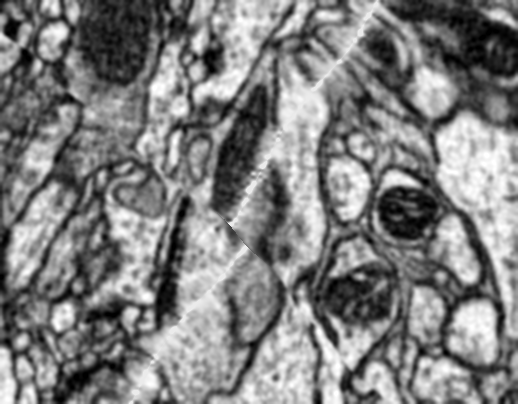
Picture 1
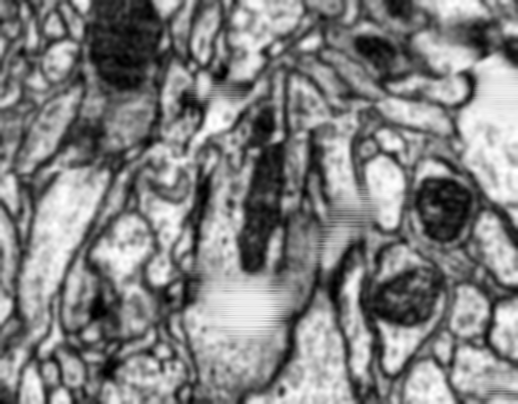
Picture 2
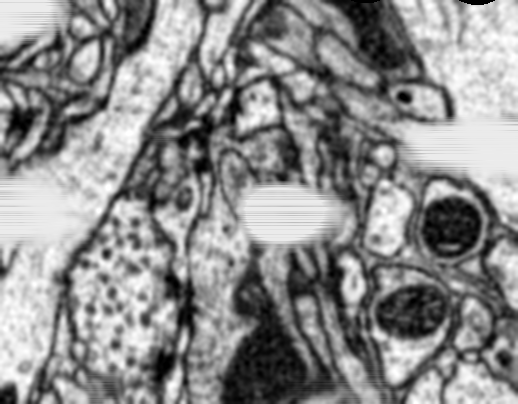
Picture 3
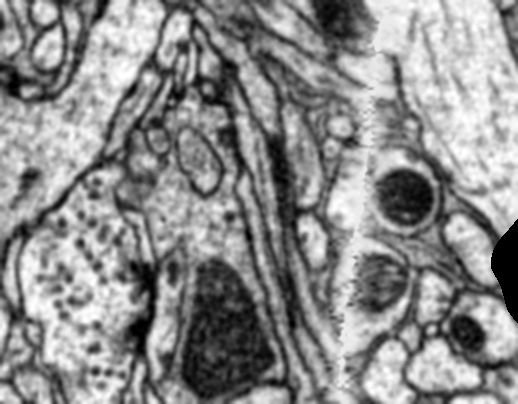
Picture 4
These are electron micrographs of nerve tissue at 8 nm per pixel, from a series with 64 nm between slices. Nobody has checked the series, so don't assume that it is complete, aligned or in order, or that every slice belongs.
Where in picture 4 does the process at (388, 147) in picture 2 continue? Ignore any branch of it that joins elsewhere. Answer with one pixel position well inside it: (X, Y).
(339, 126)

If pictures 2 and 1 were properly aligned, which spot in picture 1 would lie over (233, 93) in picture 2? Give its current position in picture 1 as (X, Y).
(222, 89)

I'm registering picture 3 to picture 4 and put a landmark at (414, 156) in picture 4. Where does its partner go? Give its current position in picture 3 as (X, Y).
(462, 186)

